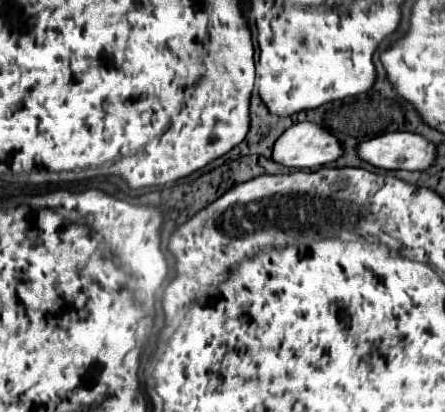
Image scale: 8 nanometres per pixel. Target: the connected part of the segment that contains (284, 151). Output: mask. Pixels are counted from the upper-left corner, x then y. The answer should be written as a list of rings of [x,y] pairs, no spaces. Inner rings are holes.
[[[302,121],[282,133],[274,145],[272,159],[290,169],[316,169],[344,155],[340,141],[322,125]]]

